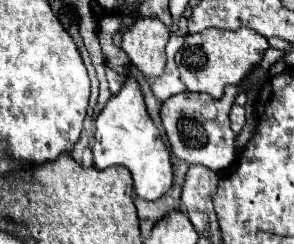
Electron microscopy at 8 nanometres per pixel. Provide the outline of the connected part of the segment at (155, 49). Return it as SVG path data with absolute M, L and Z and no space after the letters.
M141 18L123 34L121 48L139 72L147 78L157 78L165 68L167 40L169 30L165 24L155 18Z

